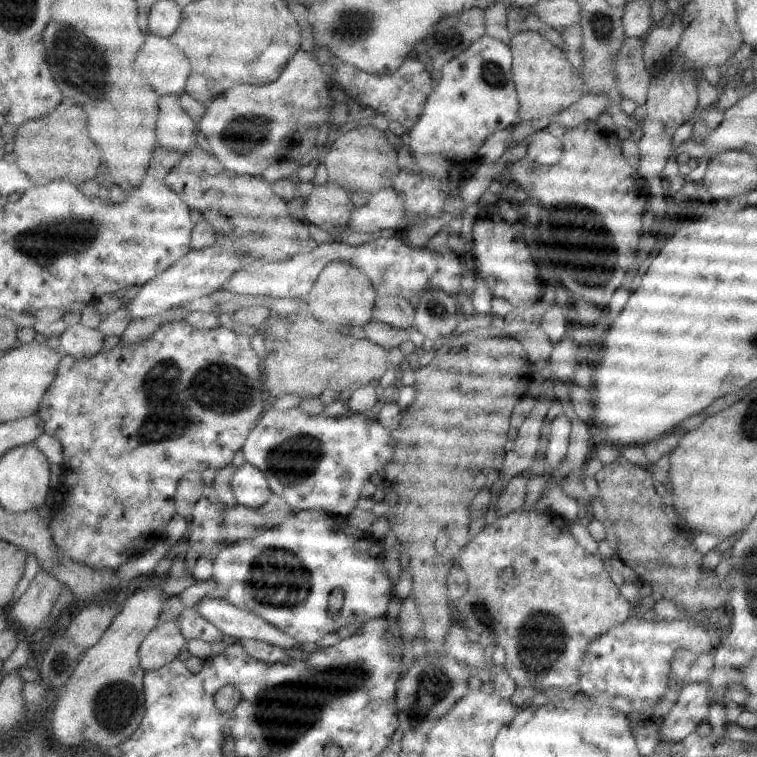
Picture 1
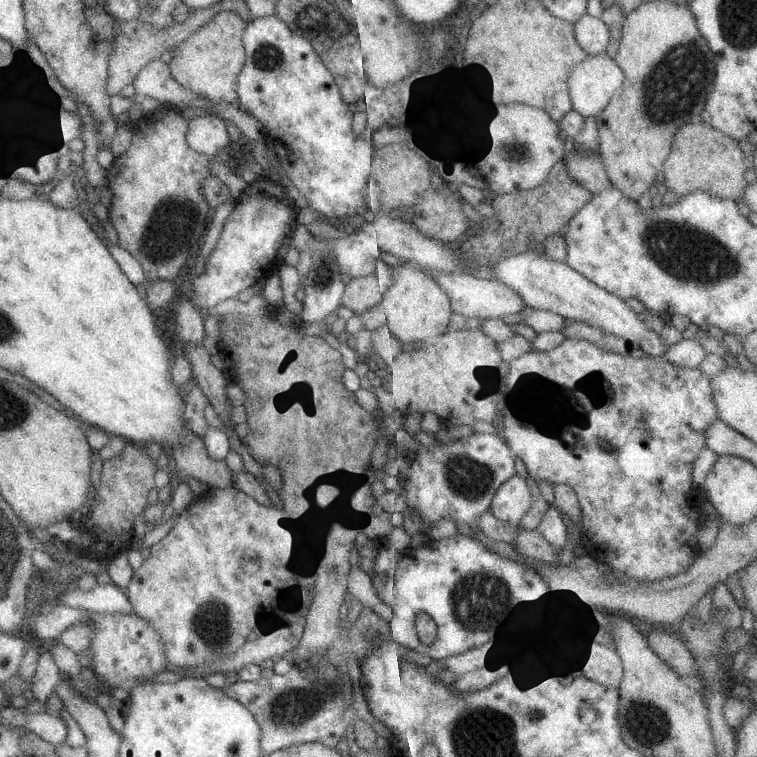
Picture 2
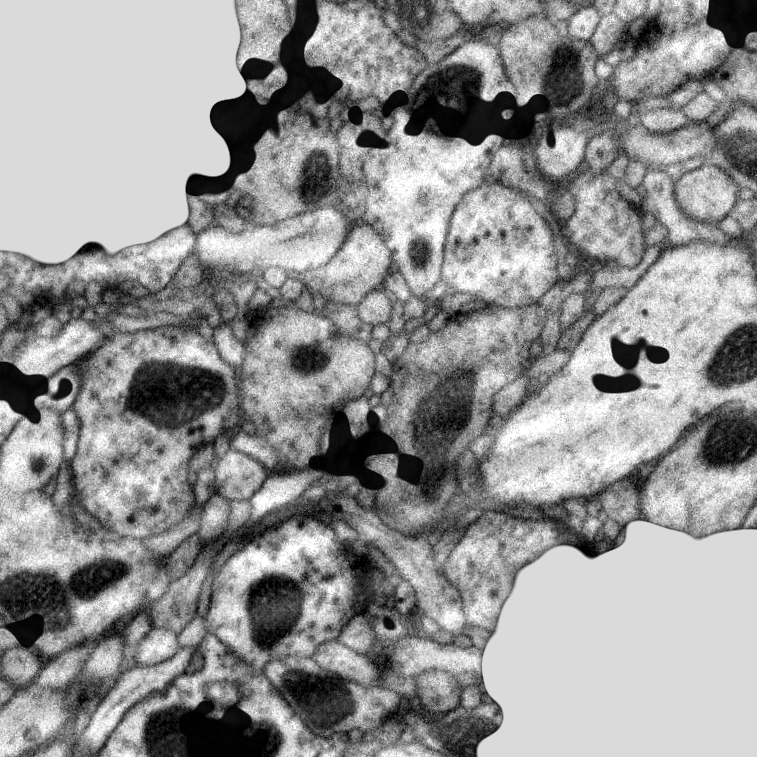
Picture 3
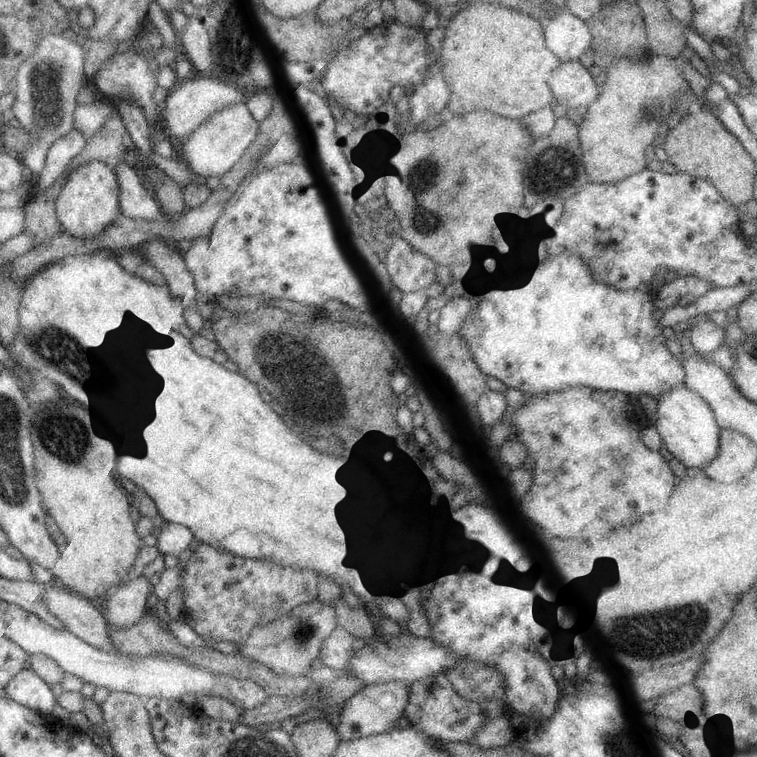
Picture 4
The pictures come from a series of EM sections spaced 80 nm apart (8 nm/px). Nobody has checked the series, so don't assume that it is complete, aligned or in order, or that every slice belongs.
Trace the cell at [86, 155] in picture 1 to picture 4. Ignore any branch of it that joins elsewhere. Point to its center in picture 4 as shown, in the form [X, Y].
[699, 146]

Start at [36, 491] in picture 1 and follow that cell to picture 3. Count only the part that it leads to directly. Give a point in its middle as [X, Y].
[32, 455]

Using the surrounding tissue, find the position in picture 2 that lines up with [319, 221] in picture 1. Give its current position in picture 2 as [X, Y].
[439, 239]

